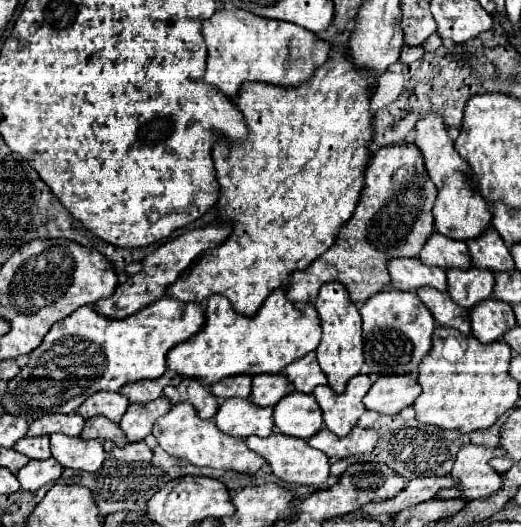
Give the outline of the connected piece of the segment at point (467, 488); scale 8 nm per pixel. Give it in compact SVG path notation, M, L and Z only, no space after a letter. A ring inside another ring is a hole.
M464 446L452 466L450 476L456 480L458 498L464 502L482 500L494 494L502 486L502 476L488 464L494 456L502 456L502 448Z

